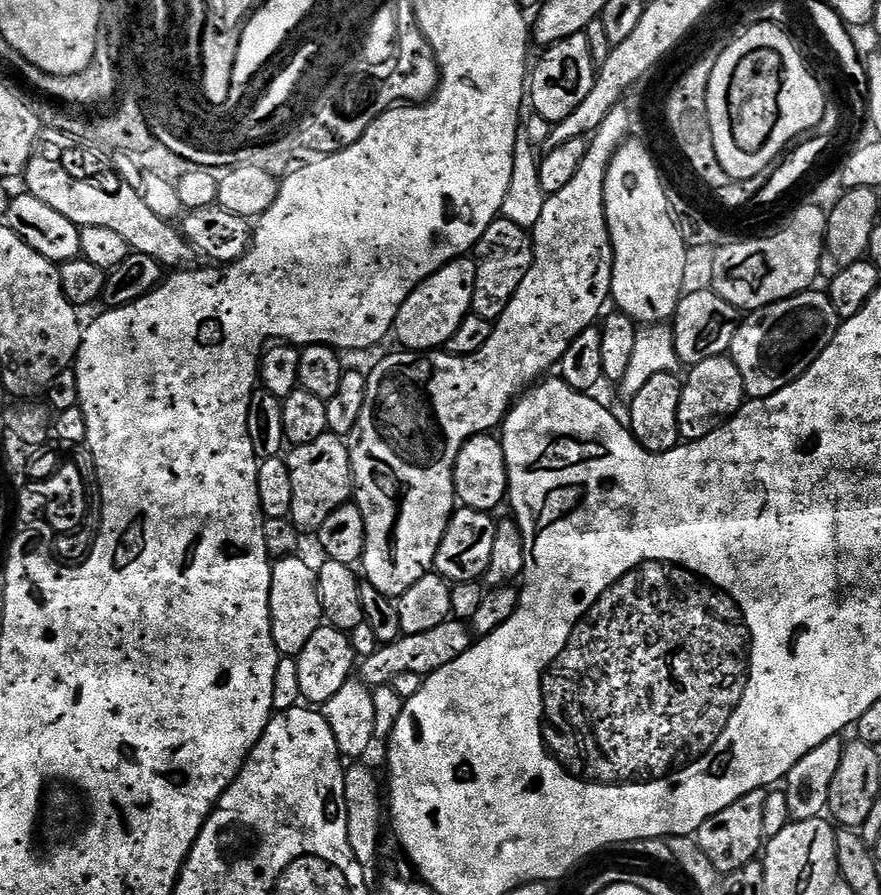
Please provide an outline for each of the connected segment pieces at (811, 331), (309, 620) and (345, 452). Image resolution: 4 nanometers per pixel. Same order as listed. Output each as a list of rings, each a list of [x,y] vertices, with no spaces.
[[[809,290],[779,300],[743,317],[730,349],[732,361],[742,370],[745,393],[753,400],[772,396],[790,386],[830,346],[842,323],[827,291]]]
[[[295,555],[277,559],[272,565],[270,582],[270,614],[272,615],[272,637],[280,656],[299,656],[302,646],[310,642],[310,634],[322,626],[324,611],[316,585],[316,573]]]
[[[329,431],[324,432],[322,438],[314,438],[314,442],[295,445],[291,451],[286,456],[290,483],[294,485],[290,519],[301,533],[319,533],[322,522],[353,499],[352,453],[341,437]]]

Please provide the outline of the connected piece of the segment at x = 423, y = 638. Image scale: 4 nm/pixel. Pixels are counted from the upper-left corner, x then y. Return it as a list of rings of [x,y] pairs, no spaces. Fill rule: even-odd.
[[[449,618],[442,622],[442,626],[433,626],[422,634],[400,635],[396,641],[381,644],[379,650],[370,654],[370,658],[362,661],[358,668],[358,676],[373,690],[391,685],[393,680],[402,674],[418,674],[426,677],[442,670],[442,666],[450,666],[454,658],[462,658],[466,650],[470,650],[474,643],[474,633],[465,621]]]

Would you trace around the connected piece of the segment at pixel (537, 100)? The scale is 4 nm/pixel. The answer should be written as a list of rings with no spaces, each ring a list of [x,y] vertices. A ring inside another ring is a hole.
[[[584,34],[571,36],[562,42],[551,45],[540,61],[535,61],[530,72],[530,108],[537,116],[546,118],[551,124],[562,122],[562,118],[570,118],[582,102],[586,102],[586,94],[596,81],[598,64],[592,60],[590,42]]]

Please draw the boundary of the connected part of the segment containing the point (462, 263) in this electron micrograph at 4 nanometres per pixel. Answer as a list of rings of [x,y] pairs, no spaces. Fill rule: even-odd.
[[[472,258],[452,260],[432,276],[427,276],[413,290],[410,298],[402,302],[396,319],[394,336],[408,350],[436,350],[447,345],[450,334],[458,330],[458,322],[472,311],[472,299],[476,289],[476,261]]]

